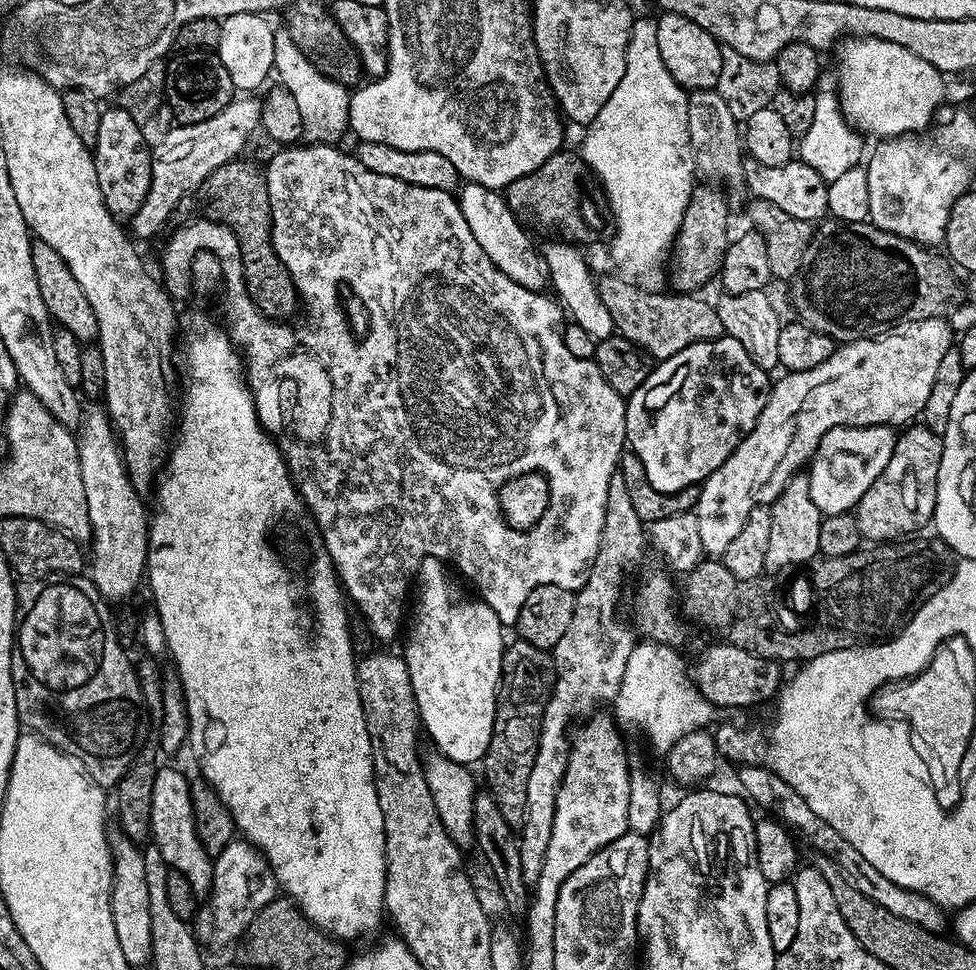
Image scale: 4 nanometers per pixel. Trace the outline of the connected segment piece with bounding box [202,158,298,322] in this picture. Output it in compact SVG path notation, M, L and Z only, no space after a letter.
M237 158L218 166L218 170L204 180L202 193L212 200L211 219L224 224L236 235L244 266L244 287L252 303L269 321L284 322L287 316L296 312L296 284L273 247L272 211L265 169L244 159Z

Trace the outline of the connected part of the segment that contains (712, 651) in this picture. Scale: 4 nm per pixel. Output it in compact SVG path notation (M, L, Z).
M715 642L700 656L700 661L694 668L694 683L698 691L717 709L748 708L751 704L760 704L770 696L775 697L782 684L780 680L781 665L775 660L767 660L758 654L750 654L750 650L742 650L733 644Z

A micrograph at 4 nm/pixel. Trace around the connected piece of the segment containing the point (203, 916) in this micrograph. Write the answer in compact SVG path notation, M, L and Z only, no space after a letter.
M233 838L226 850L222 850L222 854L214 858L212 891L194 917L194 931L201 941L209 940L212 944L239 941L248 931L250 922L262 910L262 906L277 899L277 896L276 876L266 857L247 840Z

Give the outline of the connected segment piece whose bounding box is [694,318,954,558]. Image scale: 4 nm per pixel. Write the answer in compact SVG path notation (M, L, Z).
M944 318L923 320L879 338L849 340L841 343L830 354L830 358L822 362L822 366L801 372L785 371L784 377L777 384L775 381L771 385L768 401L754 430L750 430L750 434L734 449L730 458L726 458L726 462L722 462L722 466L718 466L718 470L714 470L699 485L700 497L696 500L694 511L705 553L712 558L723 557L726 546L730 546L730 542L738 538L738 530L746 526L750 510L771 505L788 481L811 461L818 442L822 442L830 430L838 426L904 426L915 421L912 419L915 416L917 419L923 413L926 398L930 398L934 374L938 374L942 354L954 346L954 332L952 336L946 321Z

